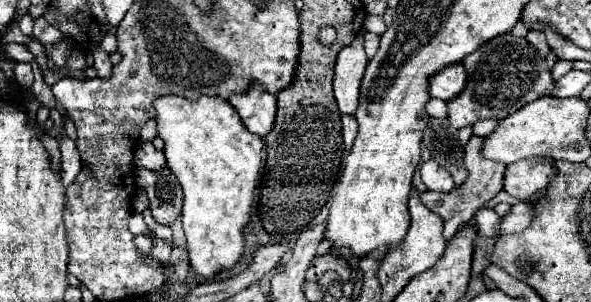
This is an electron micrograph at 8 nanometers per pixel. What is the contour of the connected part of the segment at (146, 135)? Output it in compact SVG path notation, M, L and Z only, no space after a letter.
M150 119L145 123L140 131L141 142L152 141L158 135L156 129L156 121L154 119Z

